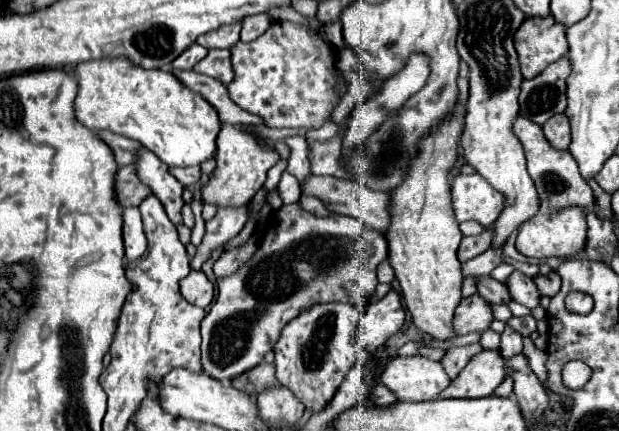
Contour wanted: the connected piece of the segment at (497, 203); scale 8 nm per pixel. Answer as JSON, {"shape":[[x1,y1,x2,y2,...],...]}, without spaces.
{"shape":[[459,174,453,180,453,212,459,222,475,220,491,228,505,208,505,196,479,174]]}

